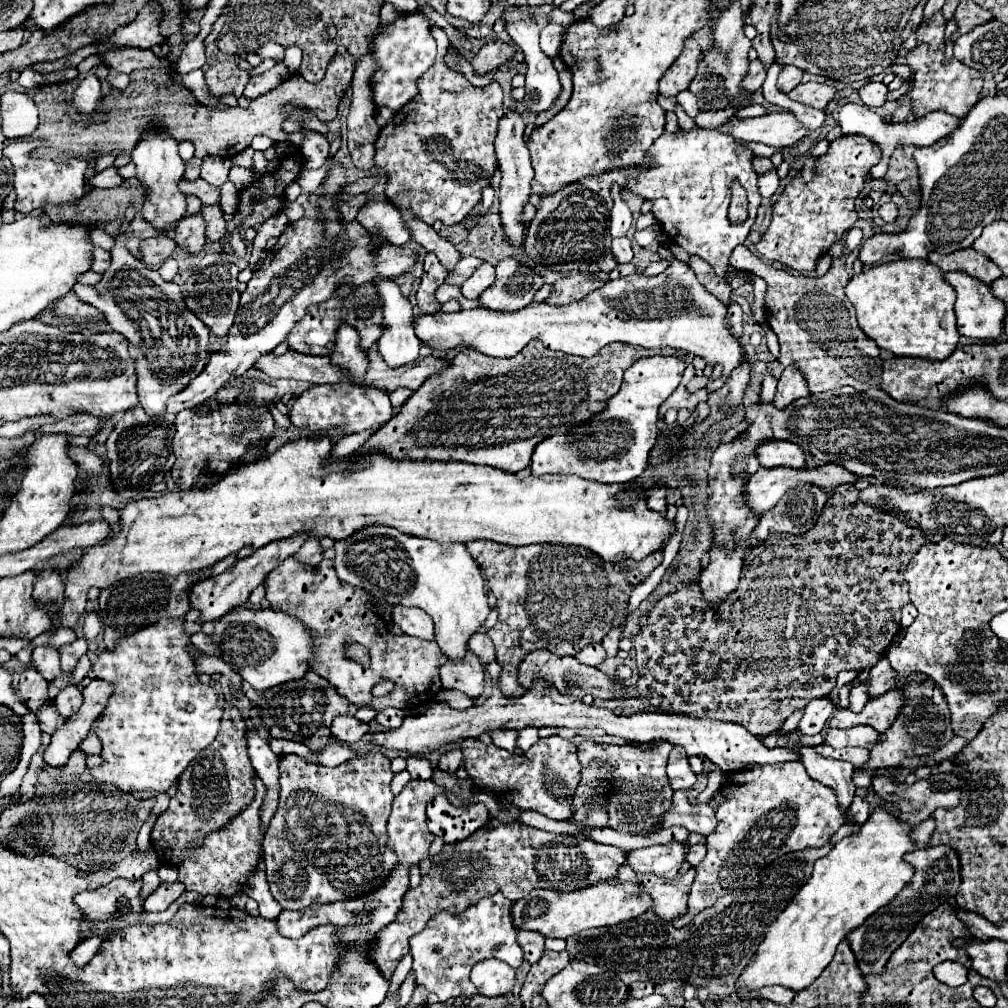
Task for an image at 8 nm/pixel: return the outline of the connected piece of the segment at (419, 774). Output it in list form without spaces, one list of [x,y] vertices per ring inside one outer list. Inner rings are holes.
[[[408,756],[406,762],[408,762],[408,768],[406,770],[410,772],[411,779],[428,780],[432,778],[433,769],[428,758]]]

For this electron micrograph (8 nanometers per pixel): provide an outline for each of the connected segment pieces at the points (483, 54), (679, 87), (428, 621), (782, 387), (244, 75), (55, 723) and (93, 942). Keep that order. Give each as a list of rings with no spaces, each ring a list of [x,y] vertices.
[[[495,40],[484,44],[471,61],[471,64],[474,72],[476,72],[478,76],[482,76],[482,74],[486,74],[486,72],[498,69],[498,66],[500,66],[502,62],[512,60],[512,54],[514,54],[514,48],[512,48],[510,44]]]
[[[688,38],[688,42],[684,42],[682,54],[660,78],[660,94],[676,96],[678,92],[686,90],[692,78],[696,76],[696,66],[698,66],[700,56],[702,56],[702,50],[698,42],[694,38]]]
[[[394,606],[392,620],[408,636],[416,636],[416,638],[423,640],[434,639],[433,620],[424,610],[418,607]]]
[[[788,366],[778,380],[774,404],[776,404],[776,408],[786,408],[796,398],[802,398],[808,394],[810,394],[810,390],[808,390],[808,384],[804,382],[804,374],[800,374],[800,370],[796,370],[794,366]]]
[[[234,60],[218,62],[206,70],[206,82],[210,92],[218,98],[222,94],[234,94],[236,98],[244,92],[244,84],[250,80],[250,70],[240,70]]]
[[[45,704],[39,708],[36,717],[41,730],[50,735],[61,728],[67,720],[58,713],[56,706],[53,704]]]
[[[100,934],[86,938],[84,942],[80,942],[80,946],[76,946],[76,950],[72,950],[70,954],[72,962],[76,962],[76,966],[86,966],[86,962],[90,962],[96,956],[102,944],[104,944],[104,936]]]

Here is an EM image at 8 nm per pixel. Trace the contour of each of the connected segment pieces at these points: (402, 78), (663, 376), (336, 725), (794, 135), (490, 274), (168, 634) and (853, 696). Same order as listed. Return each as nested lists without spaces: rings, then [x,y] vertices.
[[[422,10],[400,12],[400,16],[386,26],[378,26],[370,38],[370,50],[378,68],[370,80],[372,102],[376,108],[402,110],[410,100],[418,94],[420,76],[434,64],[436,60],[436,40],[430,32],[428,18]]]
[[[650,356],[636,360],[622,380],[622,388],[608,400],[608,406],[588,422],[574,426],[568,434],[544,438],[532,452],[532,474],[576,474],[604,484],[630,482],[648,466],[648,454],[658,436],[658,410],[678,388],[686,364],[674,356]]]
[[[340,716],[340,718],[334,718],[332,722],[332,736],[344,744],[358,742],[368,730],[370,726],[366,722],[360,722],[354,716]]]
[[[770,112],[760,118],[732,118],[728,126],[718,128],[722,134],[732,134],[736,140],[762,142],[768,146],[784,148],[802,140],[808,130],[800,126],[790,112]]]
[[[482,262],[474,272],[472,276],[462,284],[462,294],[466,298],[478,298],[480,292],[484,292],[490,284],[494,282],[494,266],[488,264],[488,262]]]
[[[162,618],[138,634],[118,640],[114,650],[102,652],[92,666],[92,676],[114,682],[116,690],[102,712],[102,720],[94,726],[102,742],[100,756],[104,758],[104,766],[90,770],[90,774],[98,782],[132,792],[136,798],[154,798],[158,792],[166,792],[190,760],[214,742],[220,728],[222,708],[218,706],[216,690],[200,684],[190,658],[190,638],[182,630],[182,622],[184,618]]]
[[[864,682],[852,686],[850,690],[850,710],[852,712],[860,712],[864,708],[864,698],[868,698],[868,686],[864,686]]]

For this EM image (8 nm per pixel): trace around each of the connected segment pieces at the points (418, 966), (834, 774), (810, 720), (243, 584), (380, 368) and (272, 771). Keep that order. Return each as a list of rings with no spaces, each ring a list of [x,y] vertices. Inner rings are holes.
[[[496,892],[490,898],[482,898],[476,906],[468,906],[468,910],[460,914],[436,914],[436,918],[432,918],[432,922],[428,922],[428,926],[410,940],[416,984],[426,986],[440,998],[440,1002],[446,1002],[450,998],[470,998],[476,994],[476,988],[470,982],[470,970],[484,958],[500,958],[502,962],[518,968],[524,960],[524,952],[516,942],[510,910],[512,902],[508,902],[504,894]]]
[[[800,746],[800,758],[802,758],[802,764],[806,766],[806,772],[812,778],[834,788],[834,792],[838,796],[838,804],[846,814],[846,822],[854,822],[852,816],[848,814],[848,806],[850,806],[850,802],[854,798],[854,790],[856,790],[856,786],[852,782],[854,766],[850,762],[822,758],[810,746]]]
[[[814,698],[804,708],[804,716],[802,716],[800,724],[798,724],[798,730],[804,732],[804,734],[822,732],[824,724],[834,714],[834,710],[836,710],[836,706],[834,706],[834,702],[830,698]]]
[[[296,534],[296,538],[284,538],[284,542],[272,542],[272,546],[262,546],[260,550],[256,550],[254,554],[240,558],[232,570],[226,570],[222,574],[216,574],[212,578],[200,580],[192,586],[190,590],[190,610],[198,610],[200,618],[198,622],[204,624],[208,620],[218,620],[222,614],[226,614],[228,610],[236,608],[236,606],[244,606],[246,598],[250,596],[250,592],[264,582],[266,574],[272,572],[284,558],[292,556],[294,552],[298,552],[298,548],[304,544],[304,540],[308,538],[308,534]]]
[[[374,344],[370,348],[370,368],[366,374],[366,382],[378,388],[386,388],[386,390],[396,390],[396,388],[408,388],[408,390],[418,390],[424,380],[428,380],[430,376],[444,372],[450,366],[450,360],[444,358],[436,358],[436,356],[426,356],[426,358],[418,358],[416,362],[410,362],[408,366],[398,366],[398,368],[390,368],[386,366],[386,362],[380,358],[378,346]]]
[[[260,724],[258,728],[248,728],[244,734],[248,742],[248,756],[252,760],[252,766],[256,774],[260,774],[264,786],[266,786],[266,798],[260,808],[260,820],[262,828],[268,828],[270,818],[276,812],[278,806],[278,762],[280,758],[270,750],[270,730],[268,726]]]

